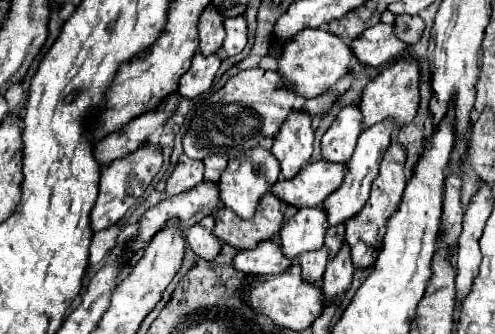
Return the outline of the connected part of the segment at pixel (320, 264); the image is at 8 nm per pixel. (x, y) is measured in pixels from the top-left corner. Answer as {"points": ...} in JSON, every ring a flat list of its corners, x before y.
{"points":[[320,248,314,252,306,252,298,258,300,266,302,266,302,280,308,284,320,284,322,280,322,272,326,270,328,264,328,250]]}

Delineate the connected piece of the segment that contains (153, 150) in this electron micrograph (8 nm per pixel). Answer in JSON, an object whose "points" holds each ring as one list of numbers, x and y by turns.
{"points":[[146,142,140,148,136,148,134,152,122,156,120,160,114,160,106,168,102,168,100,194,98,194,98,200,96,200,96,204,92,208,92,214,90,214,94,232,116,224,126,214,126,210,132,204,136,204,136,200,150,188,154,176,162,168,162,162,164,162,162,146,154,146,152,142]]}

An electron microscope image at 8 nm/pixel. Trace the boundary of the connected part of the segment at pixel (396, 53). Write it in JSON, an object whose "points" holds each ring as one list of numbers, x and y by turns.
{"points":[[382,22,374,28,368,28,362,36,358,36,358,40,352,42,354,56,368,66,390,64,408,50,410,46,396,36,394,24]]}

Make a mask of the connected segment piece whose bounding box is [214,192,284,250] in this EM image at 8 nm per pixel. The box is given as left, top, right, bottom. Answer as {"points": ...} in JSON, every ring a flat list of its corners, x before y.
{"points":[[268,192,266,196,262,196,258,212,250,220,242,220,234,212,224,208,216,220,214,234,226,244,238,250,246,250,256,248,262,240,272,240,280,232,282,222,282,202,272,192]]}

